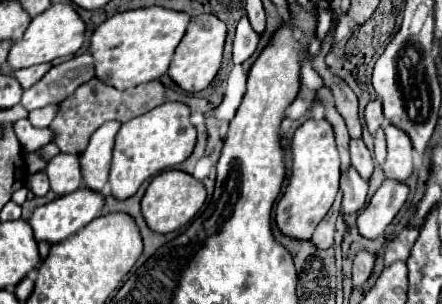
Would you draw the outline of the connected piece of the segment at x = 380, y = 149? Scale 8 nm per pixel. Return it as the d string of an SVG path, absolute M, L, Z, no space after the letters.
M380 129L376 135L374 135L374 157L376 161L382 165L384 159L386 159L386 141L384 141L384 131Z

